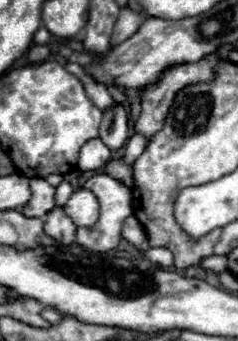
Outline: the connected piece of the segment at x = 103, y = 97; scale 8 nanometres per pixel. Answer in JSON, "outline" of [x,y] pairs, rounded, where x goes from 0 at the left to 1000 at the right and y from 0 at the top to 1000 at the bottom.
{"outline":[[[282,185],[273,191],[273,202],[290,208],[290,214],[307,214],[307,220],[324,220],[332,226],[332,238],[349,243],[349,255],[357,255],[357,273],[366,273],[366,284],[399,302],[399,308],[416,308],[416,320],[450,320],[450,314],[466,314],[466,308],[483,308],[483,296],[466,290],[466,279],[450,273],[450,255],[441,249],[424,249],[424,243],[408,243],[366,208],[357,208],[357,196],[349,191],[332,191],[332,185]]]}

